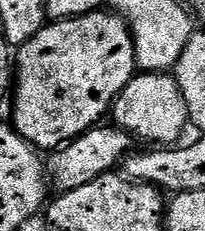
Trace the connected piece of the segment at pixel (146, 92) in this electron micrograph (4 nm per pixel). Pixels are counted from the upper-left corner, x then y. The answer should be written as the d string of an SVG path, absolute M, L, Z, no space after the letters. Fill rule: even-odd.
M138 72L127 83L113 103L111 121L118 129L124 129L130 138L153 141L154 146L169 147L182 140L181 132L189 125L189 112L183 103L177 81L168 72Z

